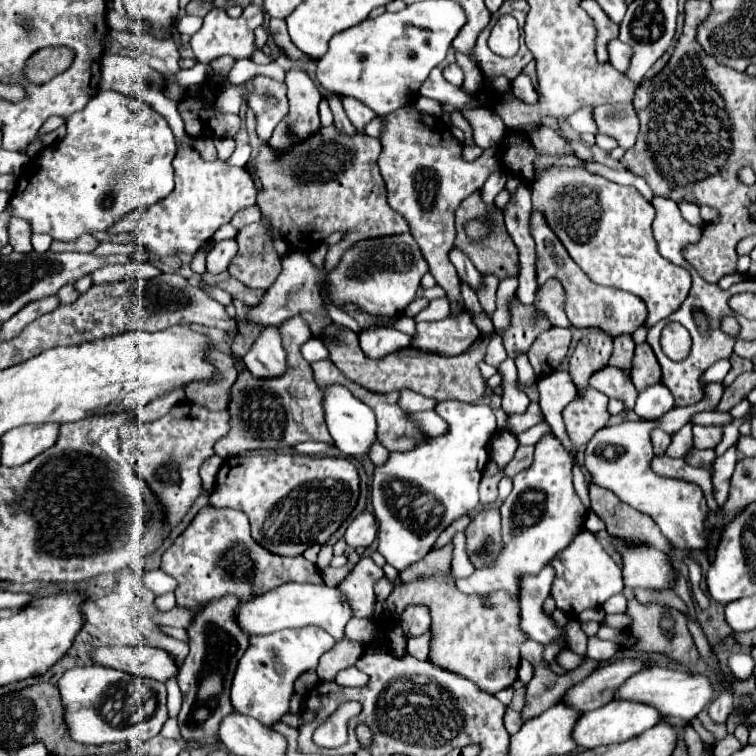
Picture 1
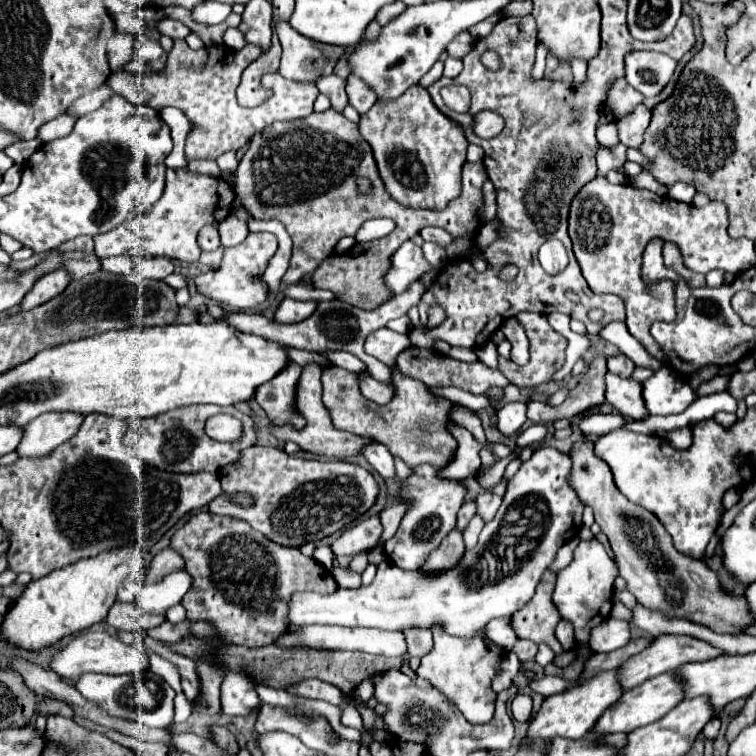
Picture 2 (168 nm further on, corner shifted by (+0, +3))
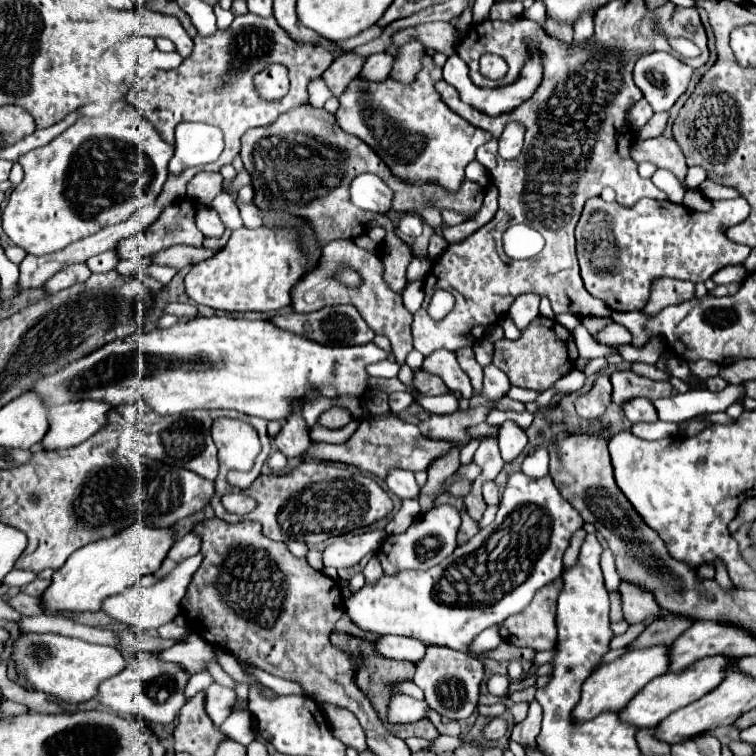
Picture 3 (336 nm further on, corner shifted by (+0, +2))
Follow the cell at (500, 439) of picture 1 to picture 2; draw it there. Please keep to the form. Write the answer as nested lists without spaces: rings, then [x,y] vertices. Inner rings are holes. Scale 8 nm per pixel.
[[[516,452],[510,454],[508,458],[500,458],[492,468],[484,470],[484,474],[482,474],[482,478],[480,478],[480,484],[482,484],[484,488],[492,488],[494,484],[498,484],[500,478],[502,478],[502,474],[504,474],[504,468],[508,466],[508,462],[510,462],[514,456],[516,456]]]

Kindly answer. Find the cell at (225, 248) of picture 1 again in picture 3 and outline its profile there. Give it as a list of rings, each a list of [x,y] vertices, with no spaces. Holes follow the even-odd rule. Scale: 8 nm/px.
[[[220,193],[214,201],[212,201],[212,207],[218,211],[222,223],[226,229],[230,231],[236,231],[242,227],[242,219],[240,219],[240,211],[234,203],[234,199],[228,195],[228,193]]]

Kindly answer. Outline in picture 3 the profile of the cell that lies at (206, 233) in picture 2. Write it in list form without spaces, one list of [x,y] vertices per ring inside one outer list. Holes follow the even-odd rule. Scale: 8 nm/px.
[[[202,207],[196,215],[196,225],[204,233],[204,237],[220,237],[224,233],[222,221],[212,207]]]

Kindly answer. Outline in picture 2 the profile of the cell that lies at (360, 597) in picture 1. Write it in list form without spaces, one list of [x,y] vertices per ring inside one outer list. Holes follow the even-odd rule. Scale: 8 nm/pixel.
[[[390,494],[388,506],[386,506],[386,508],[382,510],[382,514],[380,514],[380,520],[382,520],[382,526],[384,526],[384,534],[382,534],[380,546],[382,546],[384,540],[388,540],[388,538],[398,530],[402,518],[404,518],[404,514],[406,514],[406,510],[408,510],[408,504],[402,502],[402,500],[398,500],[394,494]]]

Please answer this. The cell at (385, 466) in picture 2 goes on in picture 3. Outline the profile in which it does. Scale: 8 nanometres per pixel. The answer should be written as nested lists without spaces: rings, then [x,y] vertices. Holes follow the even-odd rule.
[[[394,467],[392,471],[388,471],[388,475],[386,475],[386,485],[388,485],[388,489],[390,491],[394,491],[400,499],[412,499],[412,497],[416,497],[418,495],[418,491],[420,491],[420,487],[418,487],[418,483],[416,483],[416,479],[414,479],[414,473],[410,473],[410,471],[406,471],[406,469],[398,469],[398,467]]]

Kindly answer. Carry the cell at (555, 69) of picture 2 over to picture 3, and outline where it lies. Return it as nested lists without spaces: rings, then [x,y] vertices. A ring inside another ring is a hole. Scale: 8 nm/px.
[[[546,14],[545,18],[546,32],[549,36],[564,43],[570,43],[573,40],[574,29],[571,25],[558,24],[552,21]]]

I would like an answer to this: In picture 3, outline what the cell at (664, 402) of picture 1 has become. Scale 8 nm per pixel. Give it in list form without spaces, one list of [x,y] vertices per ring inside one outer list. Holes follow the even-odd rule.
[[[728,385],[726,389],[716,393],[690,389],[686,393],[676,393],[674,397],[668,399],[654,399],[652,403],[658,411],[660,421],[680,423],[692,419],[698,413],[724,411],[740,397],[744,397],[744,385]]]

